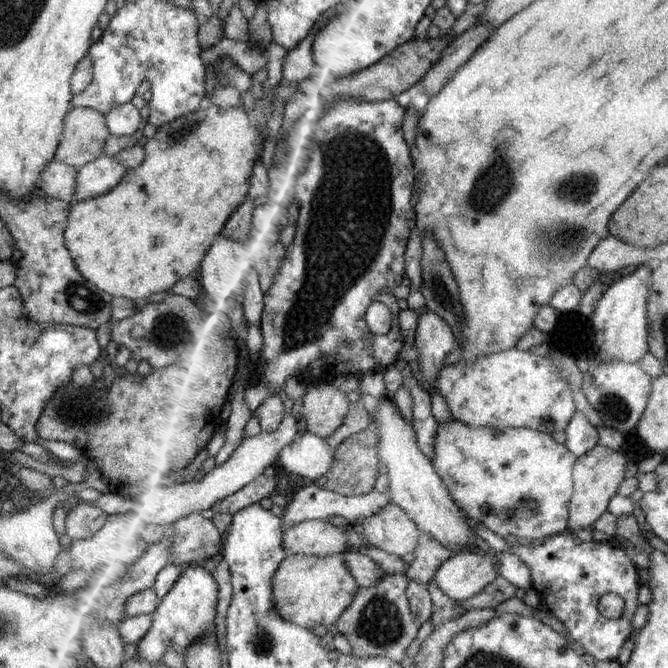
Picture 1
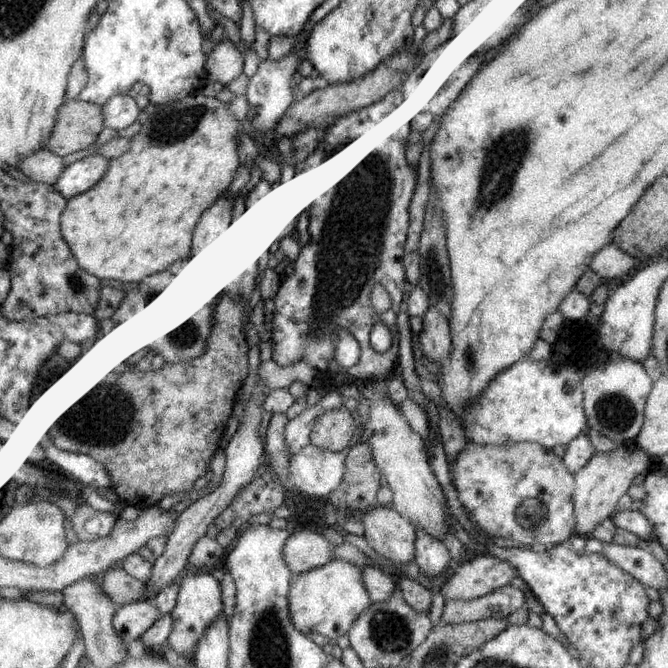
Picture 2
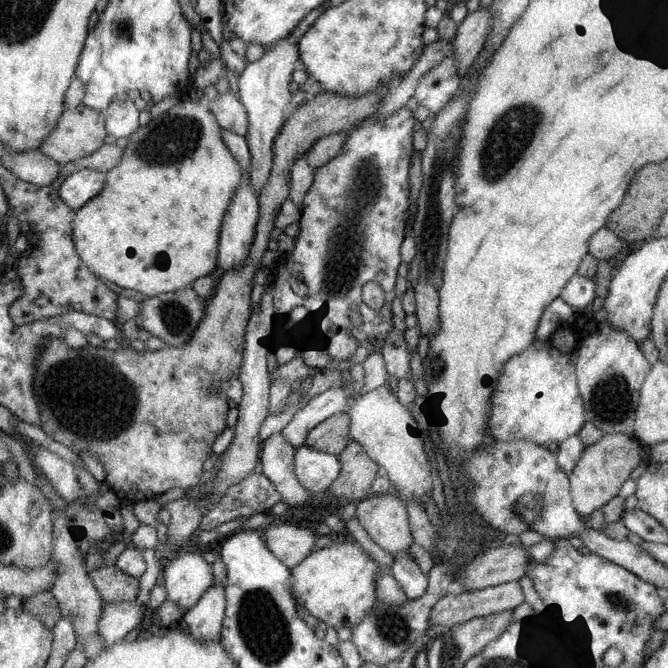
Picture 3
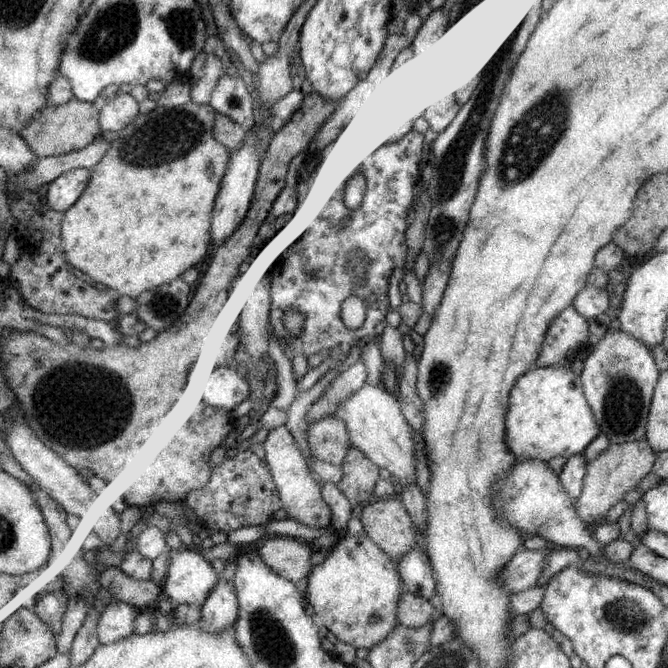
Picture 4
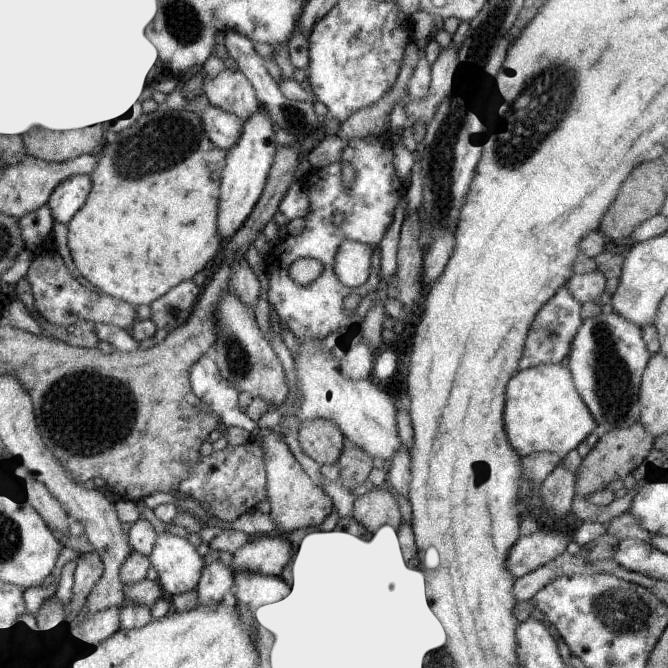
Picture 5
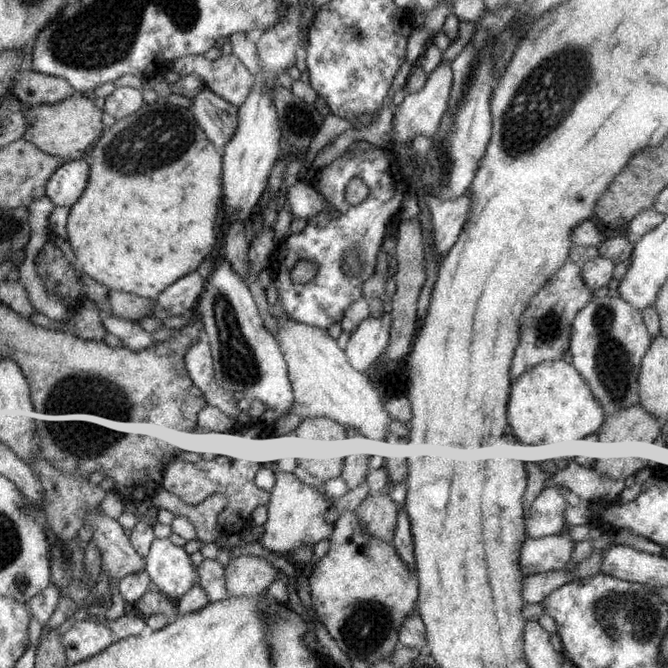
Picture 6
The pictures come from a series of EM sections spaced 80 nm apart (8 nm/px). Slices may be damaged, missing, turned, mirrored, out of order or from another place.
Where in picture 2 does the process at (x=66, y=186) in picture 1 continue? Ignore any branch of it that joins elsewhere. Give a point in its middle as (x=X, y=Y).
(x=44, y=167)

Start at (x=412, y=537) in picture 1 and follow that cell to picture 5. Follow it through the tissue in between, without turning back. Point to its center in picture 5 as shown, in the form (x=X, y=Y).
(x=377, y=509)

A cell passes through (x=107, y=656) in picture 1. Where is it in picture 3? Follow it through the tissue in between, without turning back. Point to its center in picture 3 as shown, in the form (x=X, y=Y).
(x=79, y=599)

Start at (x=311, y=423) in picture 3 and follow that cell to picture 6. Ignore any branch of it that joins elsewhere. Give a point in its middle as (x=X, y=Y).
(x=372, y=337)

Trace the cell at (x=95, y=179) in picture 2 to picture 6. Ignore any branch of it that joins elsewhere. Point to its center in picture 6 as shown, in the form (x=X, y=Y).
(x=69, y=182)

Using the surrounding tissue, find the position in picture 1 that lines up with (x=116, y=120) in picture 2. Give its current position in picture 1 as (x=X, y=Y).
(x=118, y=129)

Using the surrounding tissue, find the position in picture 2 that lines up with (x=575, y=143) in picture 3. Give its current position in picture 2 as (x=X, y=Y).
(x=584, y=155)

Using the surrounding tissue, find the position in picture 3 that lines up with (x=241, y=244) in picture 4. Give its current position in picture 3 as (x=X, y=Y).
(x=255, y=255)

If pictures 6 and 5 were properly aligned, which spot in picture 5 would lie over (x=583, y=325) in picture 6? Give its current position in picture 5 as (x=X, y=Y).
(x=582, y=334)

